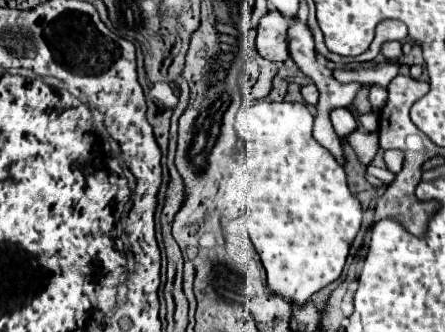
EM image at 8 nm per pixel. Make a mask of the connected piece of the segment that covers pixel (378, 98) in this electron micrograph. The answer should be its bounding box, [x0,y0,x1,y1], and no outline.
[369,85,388,109]

